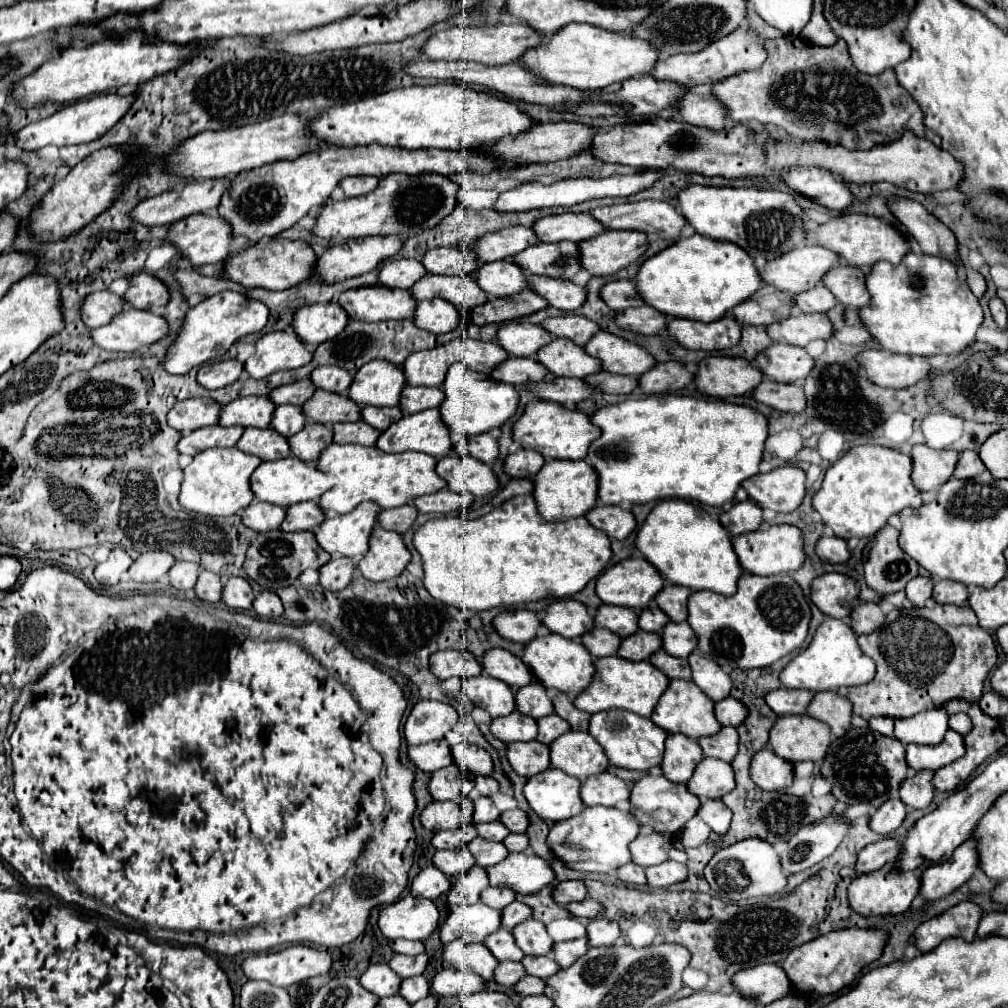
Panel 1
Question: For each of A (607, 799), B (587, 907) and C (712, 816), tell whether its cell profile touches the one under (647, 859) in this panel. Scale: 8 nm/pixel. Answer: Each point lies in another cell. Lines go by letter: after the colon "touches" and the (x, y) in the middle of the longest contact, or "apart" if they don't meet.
A: apart
B: apart
C: apart

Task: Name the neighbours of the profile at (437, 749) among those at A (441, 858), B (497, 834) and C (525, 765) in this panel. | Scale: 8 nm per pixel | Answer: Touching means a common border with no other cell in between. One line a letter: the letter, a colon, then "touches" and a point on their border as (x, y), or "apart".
A: apart
B: apart
C: apart

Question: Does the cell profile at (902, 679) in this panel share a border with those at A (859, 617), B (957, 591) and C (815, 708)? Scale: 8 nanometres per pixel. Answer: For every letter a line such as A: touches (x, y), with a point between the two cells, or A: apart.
A: touches (874, 629)
B: touches (951, 604)
C: touches (846, 700)

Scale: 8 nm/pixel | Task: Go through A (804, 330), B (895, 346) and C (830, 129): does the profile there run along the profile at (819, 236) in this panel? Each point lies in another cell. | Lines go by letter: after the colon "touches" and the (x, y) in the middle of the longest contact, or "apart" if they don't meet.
A: apart
B: touches (888, 261)
C: apart

